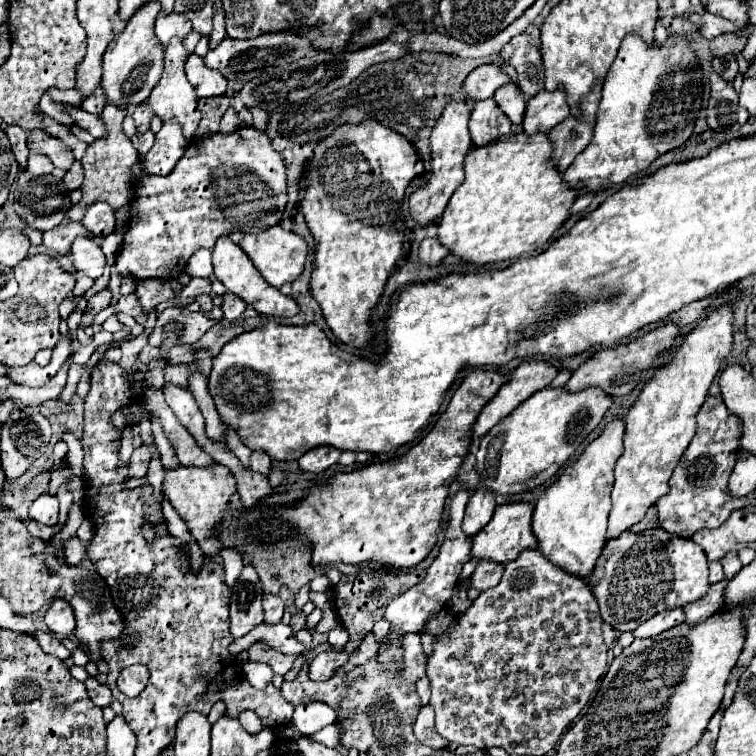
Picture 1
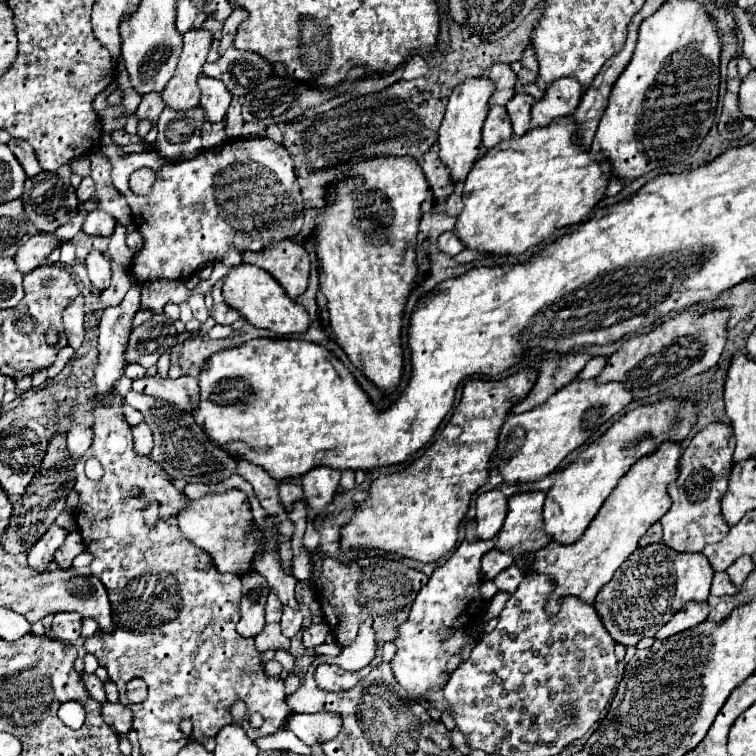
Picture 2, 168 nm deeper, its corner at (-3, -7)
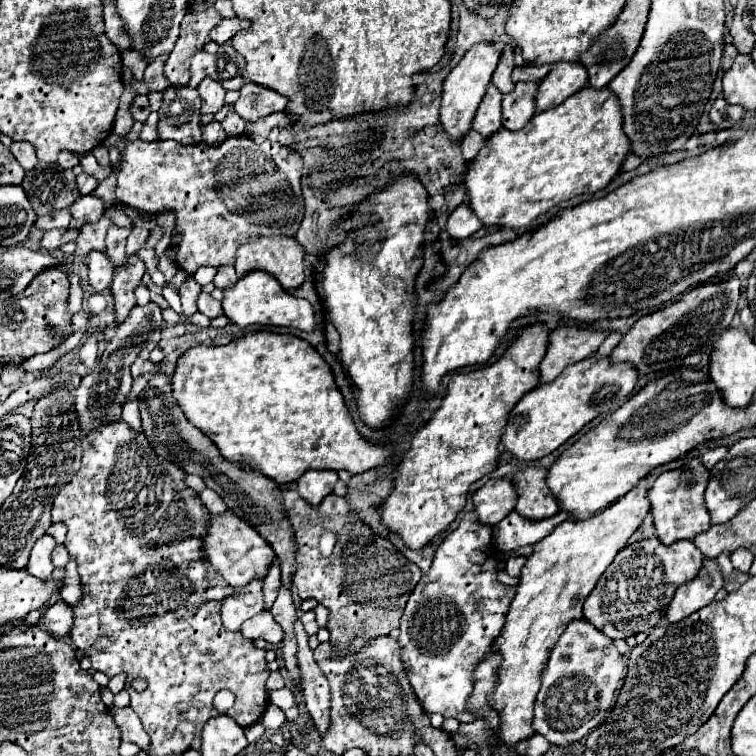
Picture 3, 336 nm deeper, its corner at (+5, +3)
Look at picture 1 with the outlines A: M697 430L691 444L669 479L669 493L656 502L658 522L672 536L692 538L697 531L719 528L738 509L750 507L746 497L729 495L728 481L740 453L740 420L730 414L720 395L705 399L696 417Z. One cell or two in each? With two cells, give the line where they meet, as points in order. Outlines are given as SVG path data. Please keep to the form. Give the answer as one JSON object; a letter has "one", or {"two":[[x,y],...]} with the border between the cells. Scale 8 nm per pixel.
{"A":"one"}

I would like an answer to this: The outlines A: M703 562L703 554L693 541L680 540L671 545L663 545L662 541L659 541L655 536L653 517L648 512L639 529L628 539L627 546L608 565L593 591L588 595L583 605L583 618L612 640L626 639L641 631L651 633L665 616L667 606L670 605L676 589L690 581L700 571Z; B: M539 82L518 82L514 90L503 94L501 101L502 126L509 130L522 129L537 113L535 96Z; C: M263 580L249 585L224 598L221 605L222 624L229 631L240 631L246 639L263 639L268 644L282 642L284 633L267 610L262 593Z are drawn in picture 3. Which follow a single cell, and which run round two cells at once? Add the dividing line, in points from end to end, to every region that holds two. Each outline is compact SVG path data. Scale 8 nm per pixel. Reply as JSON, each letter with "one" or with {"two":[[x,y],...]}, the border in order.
{"A":{"two":[[654,536],[652,535],[632,544],[627,544]]},"B":"one","C":{"two":[[267,610],[263,610],[248,618],[239,627],[239,630]]}}

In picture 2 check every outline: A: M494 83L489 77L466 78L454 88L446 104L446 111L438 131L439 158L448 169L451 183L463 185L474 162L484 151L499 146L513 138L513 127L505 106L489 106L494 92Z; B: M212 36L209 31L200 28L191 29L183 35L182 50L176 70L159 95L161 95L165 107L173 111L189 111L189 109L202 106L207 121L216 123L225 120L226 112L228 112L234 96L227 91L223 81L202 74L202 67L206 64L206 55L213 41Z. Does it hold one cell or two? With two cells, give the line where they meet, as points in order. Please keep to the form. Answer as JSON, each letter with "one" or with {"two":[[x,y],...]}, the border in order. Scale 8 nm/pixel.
{"A":{"two":[[491,106],[486,112],[480,131],[480,145],[482,149]]},"B":{"two":[[201,74],[196,78],[197,87],[200,91],[198,99],[200,105]]}}

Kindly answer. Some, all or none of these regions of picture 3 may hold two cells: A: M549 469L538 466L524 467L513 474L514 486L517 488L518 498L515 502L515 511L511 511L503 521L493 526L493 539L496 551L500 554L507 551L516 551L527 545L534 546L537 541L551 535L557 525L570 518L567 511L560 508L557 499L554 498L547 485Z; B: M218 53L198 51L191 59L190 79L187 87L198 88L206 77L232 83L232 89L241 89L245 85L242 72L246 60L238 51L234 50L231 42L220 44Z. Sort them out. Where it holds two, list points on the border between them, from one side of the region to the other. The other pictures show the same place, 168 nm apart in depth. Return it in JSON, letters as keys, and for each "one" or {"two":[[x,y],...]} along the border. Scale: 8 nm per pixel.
{"A":{"two":[[561,510],[544,519],[528,519],[514,511]]},"B":"one"}

